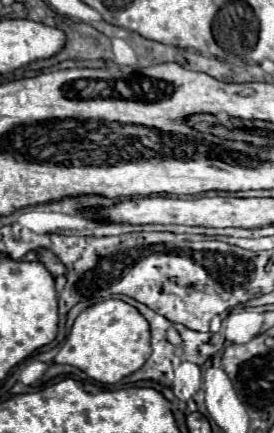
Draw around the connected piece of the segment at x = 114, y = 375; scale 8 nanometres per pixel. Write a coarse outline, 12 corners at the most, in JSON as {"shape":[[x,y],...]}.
{"shape":[[123,299],[75,319],[53,361],[119,383],[151,355],[147,319]]}

